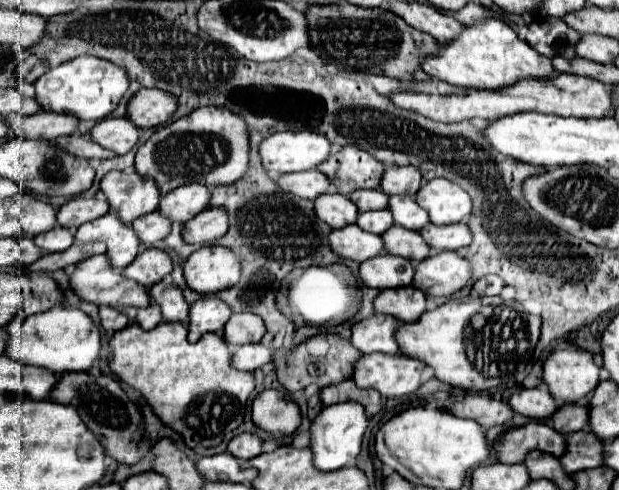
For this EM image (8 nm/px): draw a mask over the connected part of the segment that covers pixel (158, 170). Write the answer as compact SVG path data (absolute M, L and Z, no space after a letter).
M197 108L189 116L159 128L143 146L139 146L135 168L141 176L155 178L163 194L187 182L203 182L207 186L235 184L249 168L247 122L241 114L227 108Z

